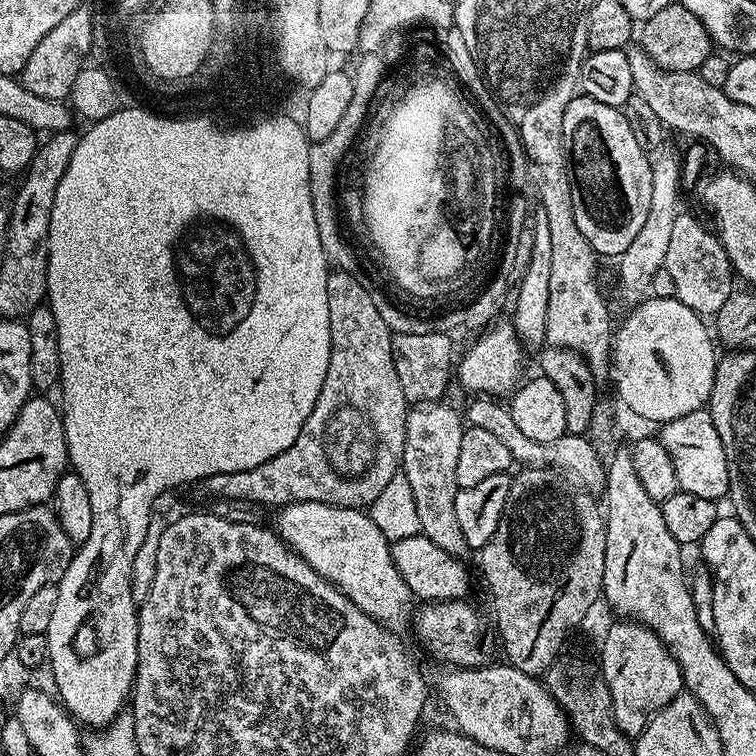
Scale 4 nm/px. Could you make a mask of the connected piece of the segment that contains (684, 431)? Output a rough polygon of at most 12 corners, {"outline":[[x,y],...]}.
{"outline":[[711,411],[669,420],[658,439],[679,491],[723,501],[726,450]]}

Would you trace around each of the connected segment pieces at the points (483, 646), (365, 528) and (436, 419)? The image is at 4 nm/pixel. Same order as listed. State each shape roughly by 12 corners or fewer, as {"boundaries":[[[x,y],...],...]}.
{"boundaries":[[[467,599],[424,602],[416,632],[445,665],[483,668],[490,628]],[[285,504],[276,535],[393,630],[414,597],[367,511]],[[448,402],[406,418],[402,475],[422,535],[469,551],[454,514],[465,427]]]}

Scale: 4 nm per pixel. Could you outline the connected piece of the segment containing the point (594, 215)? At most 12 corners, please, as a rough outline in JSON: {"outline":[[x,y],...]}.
{"outline":[[621,109],[562,114],[574,222],[619,258],[650,210],[652,162]]}

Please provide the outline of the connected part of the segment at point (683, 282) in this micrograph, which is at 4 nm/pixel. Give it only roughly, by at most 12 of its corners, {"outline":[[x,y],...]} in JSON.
{"outline":[[677,215],[663,267],[675,299],[715,317],[732,263],[694,217]]}

